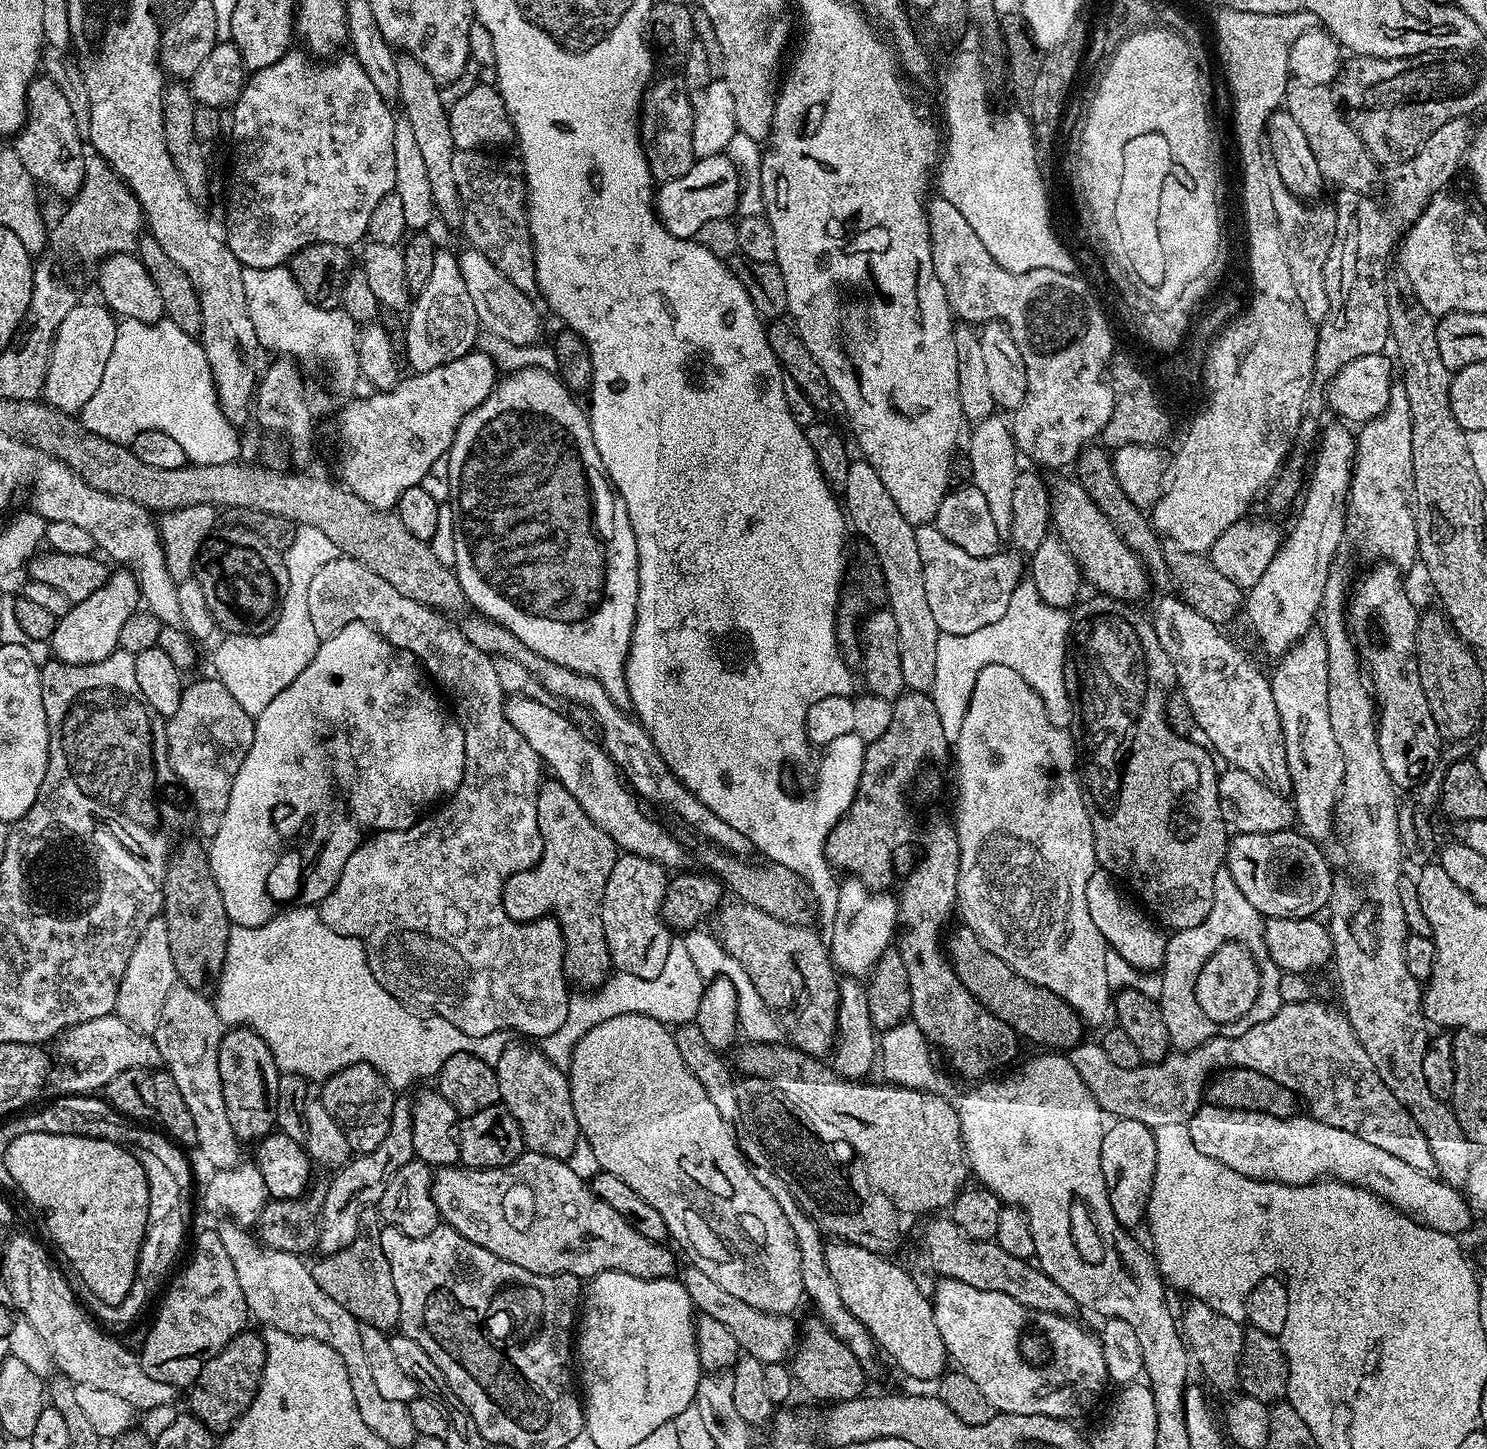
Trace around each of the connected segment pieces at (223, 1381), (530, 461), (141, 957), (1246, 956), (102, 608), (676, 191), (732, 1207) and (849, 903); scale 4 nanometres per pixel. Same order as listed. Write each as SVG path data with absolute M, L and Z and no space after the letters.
M252 1331L240 1332L217 1356L210 1358L210 1362L202 1366L195 1387L187 1393L188 1404L192 1407L189 1408L191 1415L201 1420L207 1428L211 1428L213 1433L227 1432L236 1423L236 1419L252 1405L252 1399L260 1389L268 1348L264 1344L263 1335L259 1331Z
M510 372L497 383L496 389L488 395L486 402L482 402L482 406L470 410L470 414L466 414L466 418L462 418L462 422L458 426L456 437L452 443L452 449L448 451L447 455L449 464L448 500L452 505L452 513L454 514L454 554L456 555L454 571L464 591L465 601L471 607L473 604L476 607L473 609L480 616L492 620L495 624L501 624L506 630L510 630L510 634L514 634L514 638L518 638L527 648L534 650L542 658L546 658L550 662L558 662L558 666L566 666L578 674L586 674L590 678L602 682L606 694L610 694L610 698L614 703L622 709L627 709L630 701L628 698L626 678L624 677L624 663L628 661L628 647L632 645L632 631L636 625L638 586L640 585L640 579L638 578L638 546L634 538L634 530L630 526L630 518L625 514L623 507L618 506L618 497L602 466L602 458L598 454L598 446L594 446L594 434L592 433L592 423L588 420L588 413L583 407L580 409L580 404L576 400L579 399L564 385L563 380L560 379L556 372L549 372L546 376L517 376L515 372Z
M162 918L146 922L146 930L142 930L138 942L134 942L130 962L126 962L126 974L122 974L115 1015L122 1017L130 1026L134 1026L134 1030L155 1033L158 1018L162 1014L162 1006L170 990L175 988L177 983L174 958L170 958L170 934L166 922Z
M1229 942L1223 944L1198 970L1196 979L1196 997L1198 1006L1206 1018L1221 1024L1229 1024L1254 1006L1254 998L1260 993L1260 966L1257 957L1249 945L1245 943Z
M116 570L90 598L72 604L66 615L56 621L50 652L61 664L97 664L120 648L120 635L126 618L141 607L140 583L131 570Z
M726 154L702 156L682 174L682 178L665 180L655 189L656 214L671 236L683 240L695 237L705 222L729 218L737 211L740 194L740 172Z
M618 1014L618 1018L606 1018L606 1022L598 1022L598 1026L587 1032L578 1042L578 1046L574 1046L574 1054L567 1066L566 1075L570 1086L570 1102L574 1102L574 1118L578 1118L580 1135L583 1140L590 1142L590 1150L594 1150L594 1155L598 1157L600 1171L615 1174L642 1198L642 1202L649 1203L658 1210L668 1228L669 1237L673 1241L676 1239L680 1243L679 1251L688 1255L687 1263L702 1270L727 1293L742 1298L747 1305L760 1311L781 1318L787 1317L787 1312L794 1311L800 1300L805 1299L802 1262L794 1230L790 1230L790 1222L782 1212L782 1206L778 1206L778 1202L774 1200L774 1194L770 1194L770 1190L766 1190L766 1186L762 1186L762 1182L754 1178L750 1166L744 1161L733 1125L726 1118L722 1118L722 1114L718 1114L714 1102L710 1102L706 1090L702 1090L702 1082L698 1082L698 1078L694 1078L694 1074L690 1074L690 1070L682 1062L682 1054L678 1054L676 1037L670 1031L669 1025L642 1014Z
M855 878L845 879L840 888L838 914L830 941L832 962L845 977L868 978L897 935L898 900L891 891L873 890Z

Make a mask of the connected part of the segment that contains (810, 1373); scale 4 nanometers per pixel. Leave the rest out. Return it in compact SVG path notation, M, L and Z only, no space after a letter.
M813 1318L802 1328L802 1339L794 1349L790 1369L795 1383L800 1384L816 1400L853 1400L865 1395L864 1376L866 1369L854 1358L850 1346L846 1346L833 1334L831 1328L819 1318Z

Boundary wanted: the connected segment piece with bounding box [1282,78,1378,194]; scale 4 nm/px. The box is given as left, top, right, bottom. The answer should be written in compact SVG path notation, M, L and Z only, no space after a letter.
M1292 78L1283 85L1282 91L1283 107L1294 118L1294 122L1298 122L1302 134L1306 134L1306 143L1314 153L1318 170L1322 170L1325 181L1329 185L1337 184L1337 189L1346 192L1371 193L1371 188L1378 184L1378 165L1348 124L1333 89L1327 84L1302 82Z

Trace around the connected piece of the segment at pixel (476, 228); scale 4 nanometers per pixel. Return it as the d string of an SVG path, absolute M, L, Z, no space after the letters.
M462 149L454 154L454 183L458 186L462 229L471 247L478 249L518 290L537 291L534 246L528 225L528 187L519 159L491 156L488 150Z

